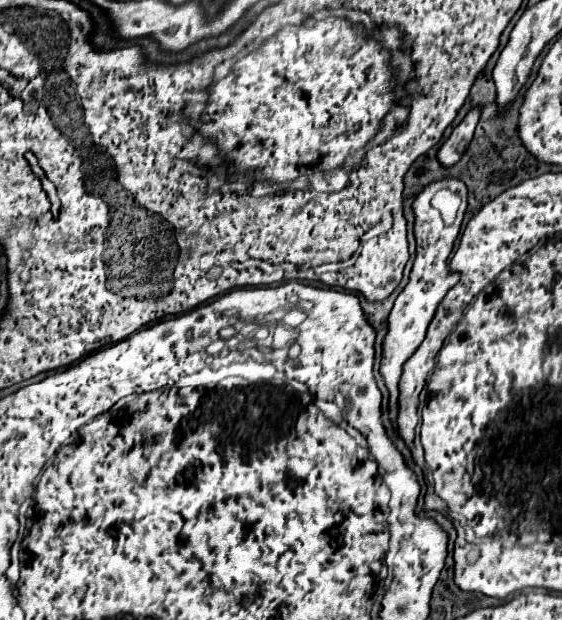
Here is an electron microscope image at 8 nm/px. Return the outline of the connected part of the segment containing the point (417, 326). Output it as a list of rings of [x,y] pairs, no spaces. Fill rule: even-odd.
[[[445,178],[445,180],[439,180],[439,182],[433,182],[429,186],[425,186],[425,190],[421,194],[417,194],[415,202],[413,202],[413,212],[415,212],[415,238],[417,238],[417,256],[415,256],[415,262],[413,262],[413,268],[411,268],[411,276],[409,276],[409,282],[407,286],[399,292],[391,312],[389,312],[389,330],[387,330],[387,336],[383,340],[383,358],[381,358],[381,368],[379,372],[383,374],[383,380],[385,380],[385,386],[389,390],[389,420],[395,424],[397,422],[397,396],[399,396],[399,378],[403,374],[403,364],[411,358],[411,354],[419,348],[419,344],[423,342],[425,338],[425,332],[427,332],[427,326],[429,322],[433,320],[433,314],[439,306],[439,302],[445,298],[445,294],[459,282],[459,274],[457,272],[451,272],[449,270],[449,254],[453,250],[453,244],[455,244],[455,238],[459,234],[459,228],[461,228],[461,220],[463,220],[463,214],[465,214],[465,206],[467,206],[467,188],[461,180],[457,178]],[[441,188],[447,188],[447,190],[453,190],[455,194],[461,196],[461,206],[459,206],[459,212],[457,212],[457,218],[451,226],[447,226],[439,212],[429,204],[431,198],[441,190]]]

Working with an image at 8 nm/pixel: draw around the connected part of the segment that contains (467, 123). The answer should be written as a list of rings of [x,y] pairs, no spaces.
[[[473,108],[463,118],[463,122],[453,130],[453,134],[443,142],[443,146],[437,152],[437,158],[443,168],[449,168],[461,160],[461,156],[465,154],[465,150],[473,138],[477,122],[479,122],[479,108]]]

